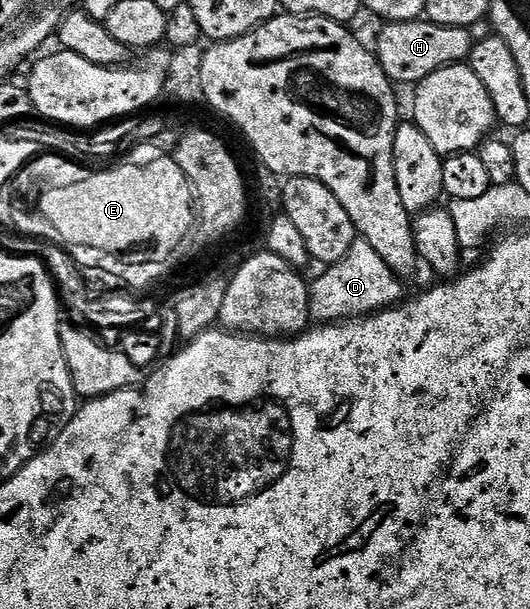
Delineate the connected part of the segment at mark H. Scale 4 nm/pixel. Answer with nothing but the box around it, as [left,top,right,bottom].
[374,19,471,87]

